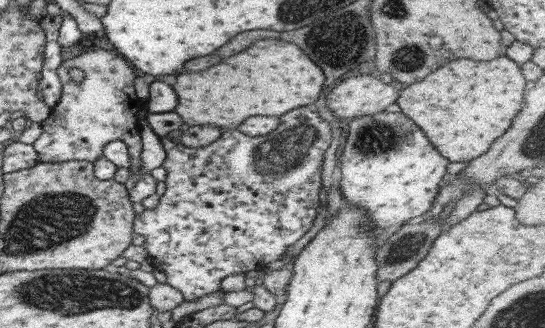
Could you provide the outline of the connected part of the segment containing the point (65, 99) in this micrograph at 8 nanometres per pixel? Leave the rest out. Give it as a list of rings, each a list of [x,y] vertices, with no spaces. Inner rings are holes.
[[[94,47],[90,51],[84,51],[79,56],[64,60],[56,70],[56,75],[61,83],[60,96],[57,104],[51,109],[50,115],[41,122],[42,129],[39,137],[31,144],[36,151],[40,163],[66,162],[68,160],[84,160],[94,163],[102,156],[102,148],[110,140],[121,140],[128,155],[130,155],[130,166],[128,171],[133,172],[140,167],[140,126],[137,122],[137,113],[142,109],[144,103],[134,95],[132,86],[132,68],[128,66],[126,60],[116,56],[116,52],[104,51],[99,47]],[[76,68],[84,73],[84,78],[80,84],[69,85],[67,71]]]

